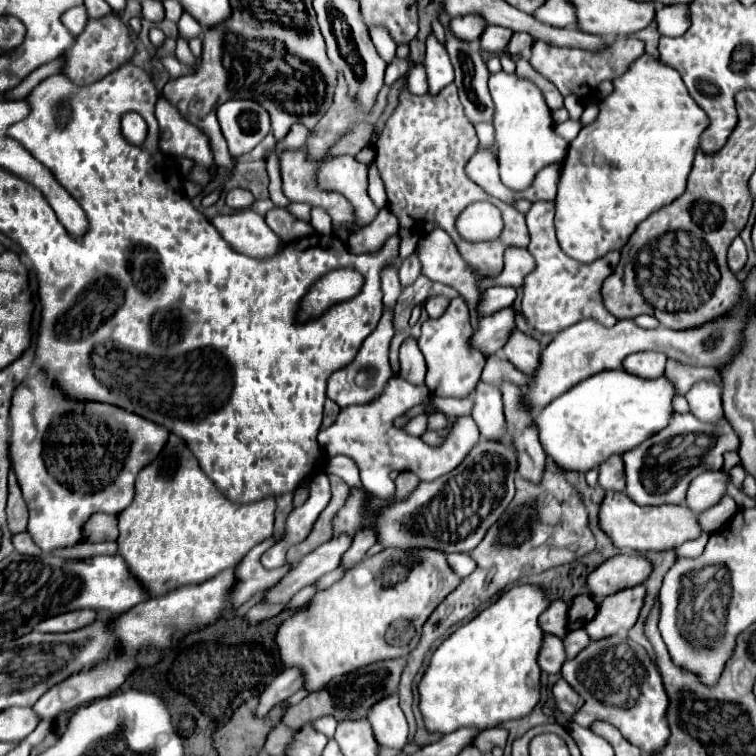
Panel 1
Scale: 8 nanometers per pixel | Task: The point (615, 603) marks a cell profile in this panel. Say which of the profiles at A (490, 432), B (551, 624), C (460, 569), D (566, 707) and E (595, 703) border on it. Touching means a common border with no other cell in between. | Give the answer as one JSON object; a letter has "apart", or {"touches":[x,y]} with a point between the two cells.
{"A":"apart","B":"apart","C":"apart","D":"apart","E":{"touches":[608,636]}}

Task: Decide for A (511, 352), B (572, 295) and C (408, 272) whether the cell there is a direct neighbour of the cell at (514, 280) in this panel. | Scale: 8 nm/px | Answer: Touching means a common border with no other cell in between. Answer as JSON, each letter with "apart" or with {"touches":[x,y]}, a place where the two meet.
{"A":"apart","B":{"touches":[534,265]},"C":"apart"}

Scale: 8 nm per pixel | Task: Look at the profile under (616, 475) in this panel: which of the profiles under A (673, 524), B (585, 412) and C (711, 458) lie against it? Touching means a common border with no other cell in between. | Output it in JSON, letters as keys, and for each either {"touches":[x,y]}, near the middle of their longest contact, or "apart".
{"A":{"touches":[615,490]},"B":{"touches":[609,457]},"C":{"touches":[624,473]}}

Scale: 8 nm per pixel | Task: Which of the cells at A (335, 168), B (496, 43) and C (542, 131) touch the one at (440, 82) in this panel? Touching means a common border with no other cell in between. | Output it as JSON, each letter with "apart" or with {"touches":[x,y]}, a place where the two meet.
{"A":"apart","B":"apart","C":"apart"}

